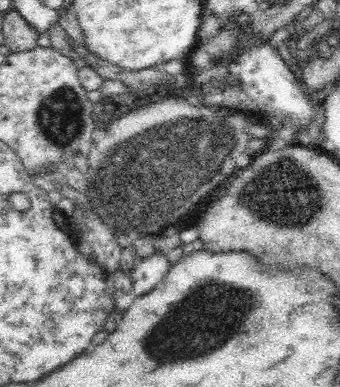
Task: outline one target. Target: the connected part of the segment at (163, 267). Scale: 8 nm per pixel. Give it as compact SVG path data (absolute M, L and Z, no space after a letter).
M154 253L140 258L134 271L130 273L133 283L131 292L136 297L148 294L162 282L171 266L163 253Z

